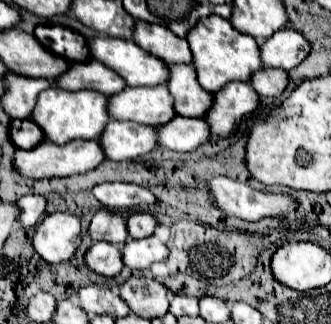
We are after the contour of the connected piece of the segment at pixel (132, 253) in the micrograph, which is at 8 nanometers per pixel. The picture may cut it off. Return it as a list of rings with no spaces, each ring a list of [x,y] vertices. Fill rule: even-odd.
[[[156,236],[144,238],[144,240],[128,240],[124,246],[124,264],[128,268],[146,270],[154,262],[162,262],[168,258],[168,248],[164,242],[160,242]]]

